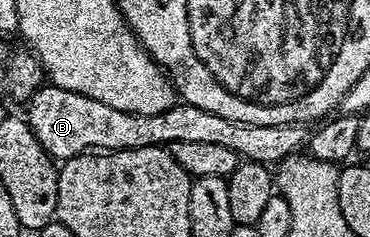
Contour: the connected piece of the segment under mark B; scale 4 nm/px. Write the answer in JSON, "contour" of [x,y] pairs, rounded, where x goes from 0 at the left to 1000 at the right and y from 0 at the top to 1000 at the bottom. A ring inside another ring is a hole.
{"contour":[[[122,354],[76,418],[68,494],[84,553],[130,654],[151,675],[203,667],[243,633],[368,633],[381,620],[457,616],[478,591],[546,595],[605,612],[654,671],[735,696],[743,667],[743,565],[738,527],[678,527],[624,511],[584,477],[557,473],[497,430],[478,430],[441,477],[376,481],[327,473],[249,409],[186,388],[162,363]]]}

